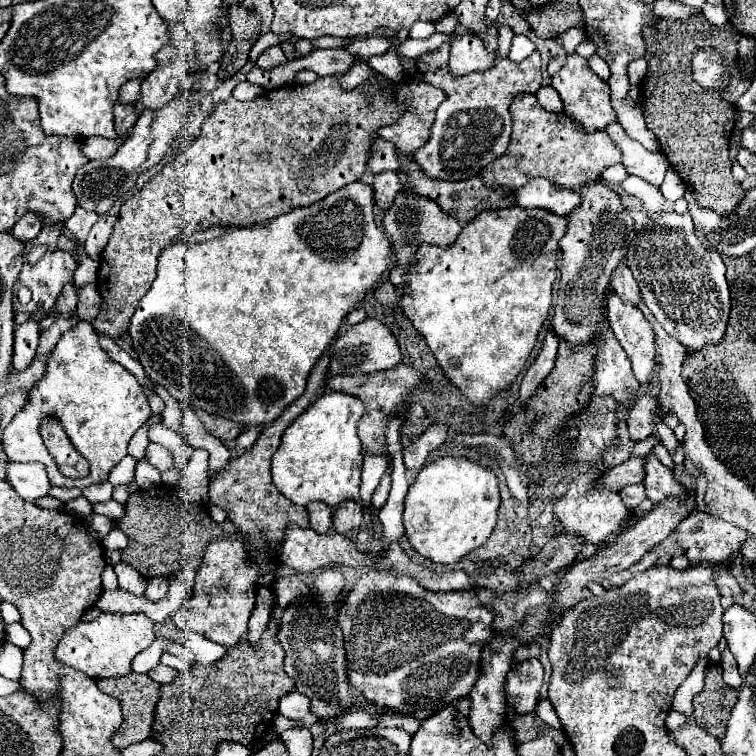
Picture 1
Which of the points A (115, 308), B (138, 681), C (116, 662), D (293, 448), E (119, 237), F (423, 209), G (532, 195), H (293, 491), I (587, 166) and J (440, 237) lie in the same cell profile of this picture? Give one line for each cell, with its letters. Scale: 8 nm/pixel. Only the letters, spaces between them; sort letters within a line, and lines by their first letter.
A E
B
C
D H
F J
G
I

